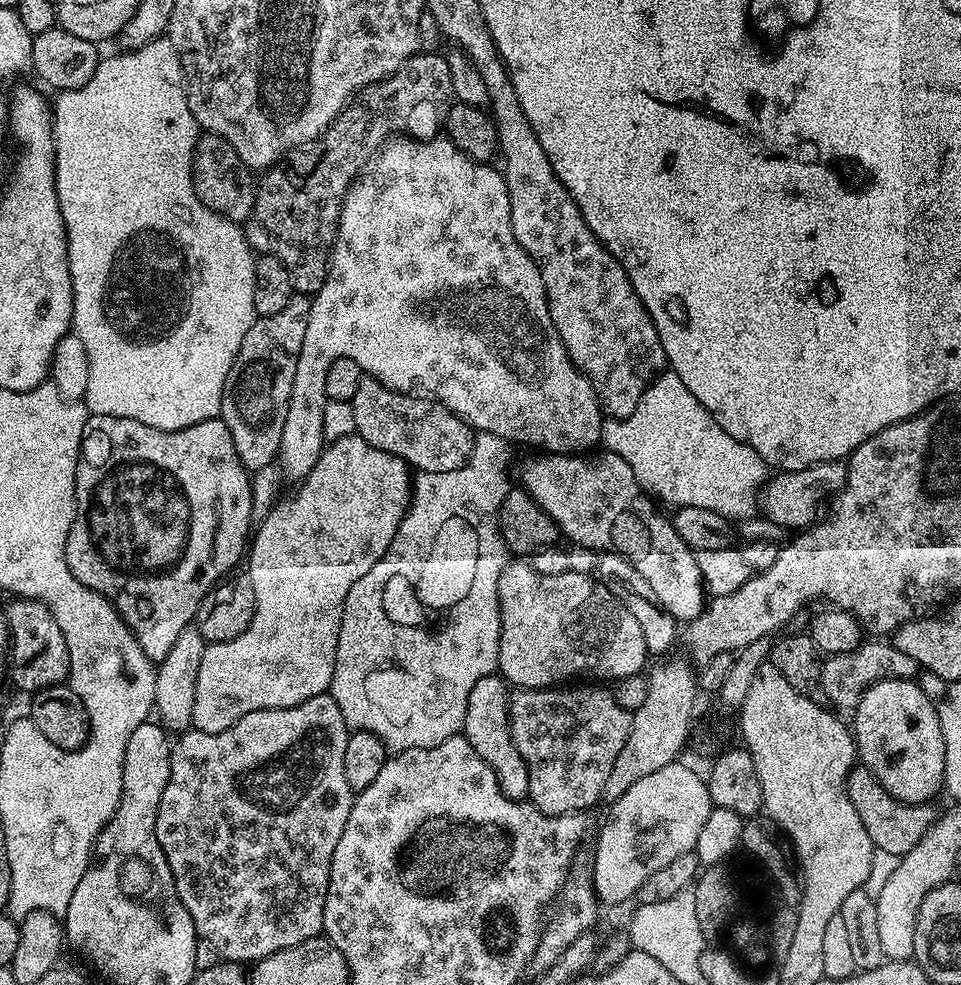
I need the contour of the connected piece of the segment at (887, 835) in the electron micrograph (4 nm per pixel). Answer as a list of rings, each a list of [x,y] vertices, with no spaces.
[[[863,766],[853,767],[852,773],[844,782],[844,789],[850,798],[858,818],[862,818],[862,826],[866,826],[866,834],[870,834],[870,842],[875,850],[887,850],[889,854],[905,856],[926,834],[928,827],[937,819],[937,809],[932,809],[931,803],[907,804],[894,798],[874,778],[874,774]]]

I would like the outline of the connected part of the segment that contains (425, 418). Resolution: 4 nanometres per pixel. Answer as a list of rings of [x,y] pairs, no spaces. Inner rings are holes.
[[[362,378],[350,401],[355,431],[386,454],[394,454],[416,472],[449,472],[468,460],[474,439],[473,429],[449,408],[429,402],[416,394],[390,390],[376,378]]]

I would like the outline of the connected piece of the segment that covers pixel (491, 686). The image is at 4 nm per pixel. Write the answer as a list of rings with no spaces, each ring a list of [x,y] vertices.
[[[499,675],[478,678],[474,682],[474,690],[470,690],[470,698],[466,706],[466,718],[462,734],[478,750],[478,758],[494,770],[494,778],[498,778],[498,786],[502,794],[511,800],[528,800],[530,790],[530,770],[526,770],[526,762],[522,762],[522,754],[518,754],[518,746],[514,746],[514,738],[508,725],[508,698],[510,688]]]

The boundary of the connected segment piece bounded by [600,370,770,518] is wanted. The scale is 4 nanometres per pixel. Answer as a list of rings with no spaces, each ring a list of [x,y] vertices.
[[[671,370],[661,372],[653,380],[642,394],[638,406],[634,406],[634,414],[625,420],[605,419],[600,425],[600,439],[607,451],[626,458],[630,470],[634,470],[634,478],[638,478],[640,487],[649,497],[655,498],[661,505],[672,504],[673,509],[698,506],[727,518],[751,516],[758,504],[758,493],[770,472],[757,452],[730,438],[730,434],[726,434],[726,430],[714,422],[698,398],[694,398],[694,394],[682,386],[682,378]]]

